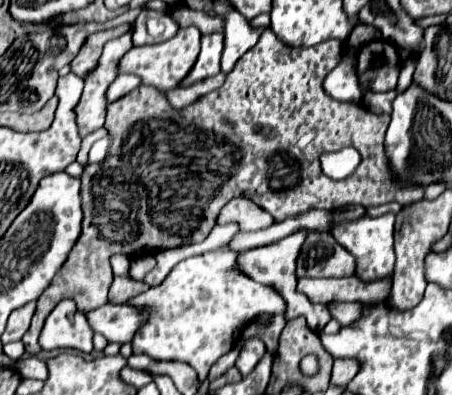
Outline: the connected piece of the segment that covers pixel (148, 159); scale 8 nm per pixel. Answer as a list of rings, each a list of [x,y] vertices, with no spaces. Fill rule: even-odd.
[[[266,29],[254,49],[246,51],[232,73],[226,75],[226,81],[220,89],[198,99],[198,103],[188,109],[176,111],[166,101],[166,95],[150,85],[140,85],[128,95],[108,104],[105,128],[110,135],[110,149],[106,159],[100,163],[100,171],[82,175],[82,235],[72,247],[68,259],[54,275],[54,281],[38,299],[38,309],[32,317],[30,329],[22,337],[28,353],[42,351],[38,345],[38,335],[48,313],[66,297],[74,299],[82,313],[88,313],[104,303],[108,303],[108,287],[112,283],[112,269],[108,263],[110,253],[130,255],[138,247],[152,245],[156,249],[180,247],[188,243],[200,243],[208,237],[216,225],[220,209],[234,197],[248,197],[258,207],[268,211],[274,221],[284,221],[288,217],[298,217],[300,213],[312,209],[334,211],[338,207],[358,203],[364,207],[376,207],[390,201],[410,205],[422,199],[422,187],[406,187],[394,181],[388,161],[384,155],[384,133],[390,123],[390,115],[376,115],[362,105],[330,101],[332,97],[324,91],[324,77],[340,61],[342,43],[340,41],[322,41],[310,49],[292,49],[286,43],[274,37],[272,29]],[[308,131],[316,131],[314,143],[298,149],[296,141]],[[344,147],[356,147],[362,155],[360,167],[346,179],[334,181],[322,173],[320,153],[340,151]]]

